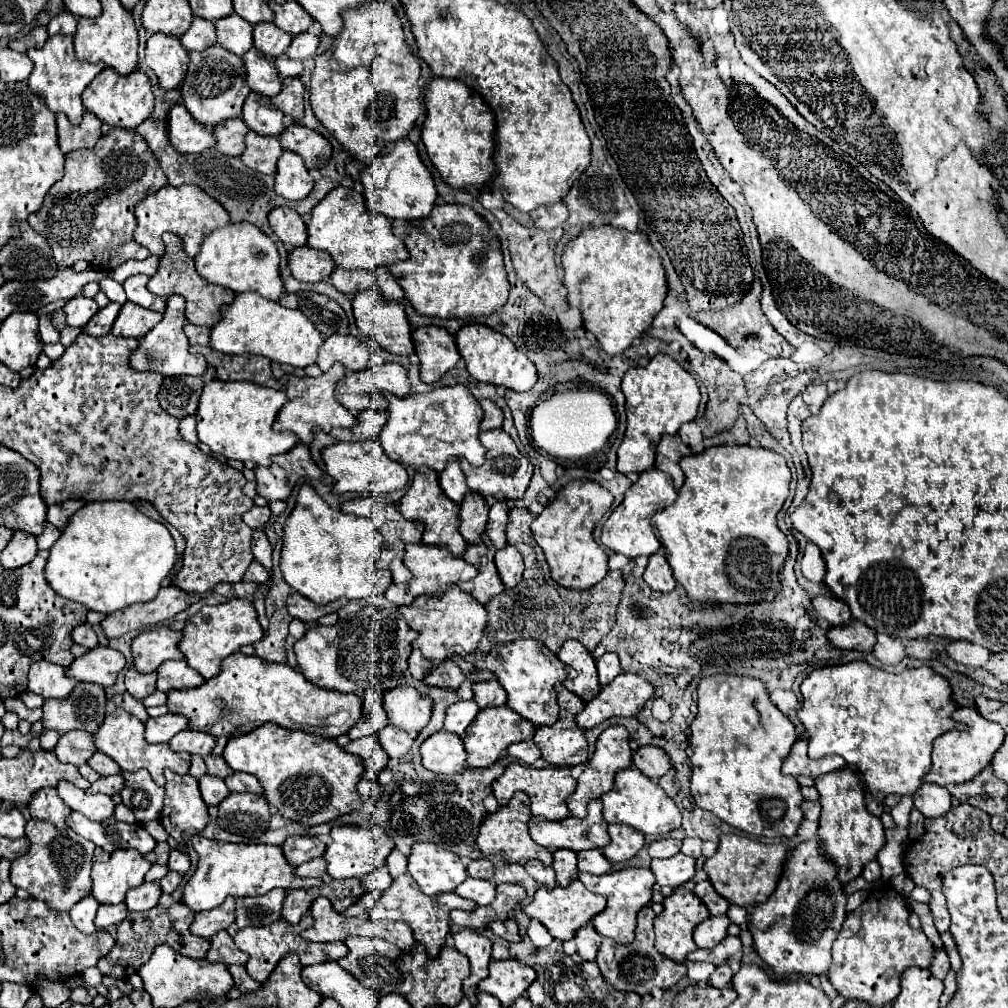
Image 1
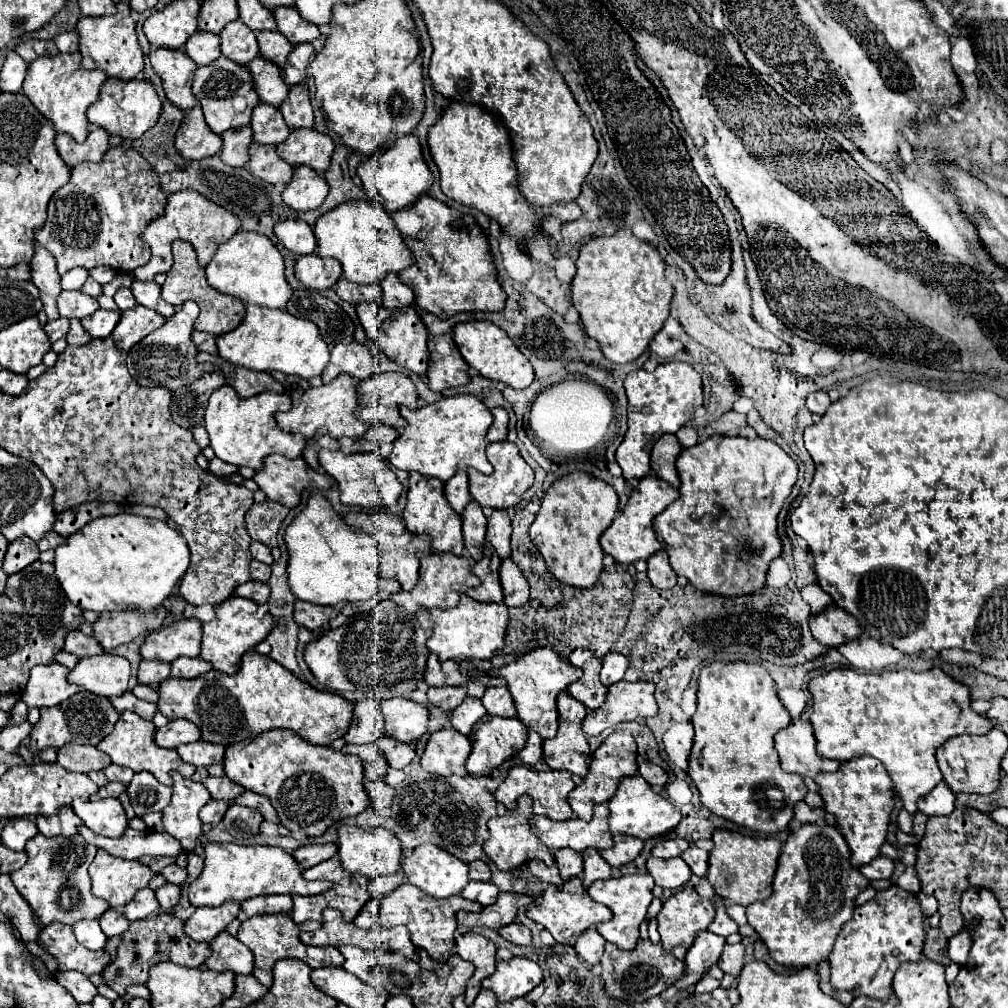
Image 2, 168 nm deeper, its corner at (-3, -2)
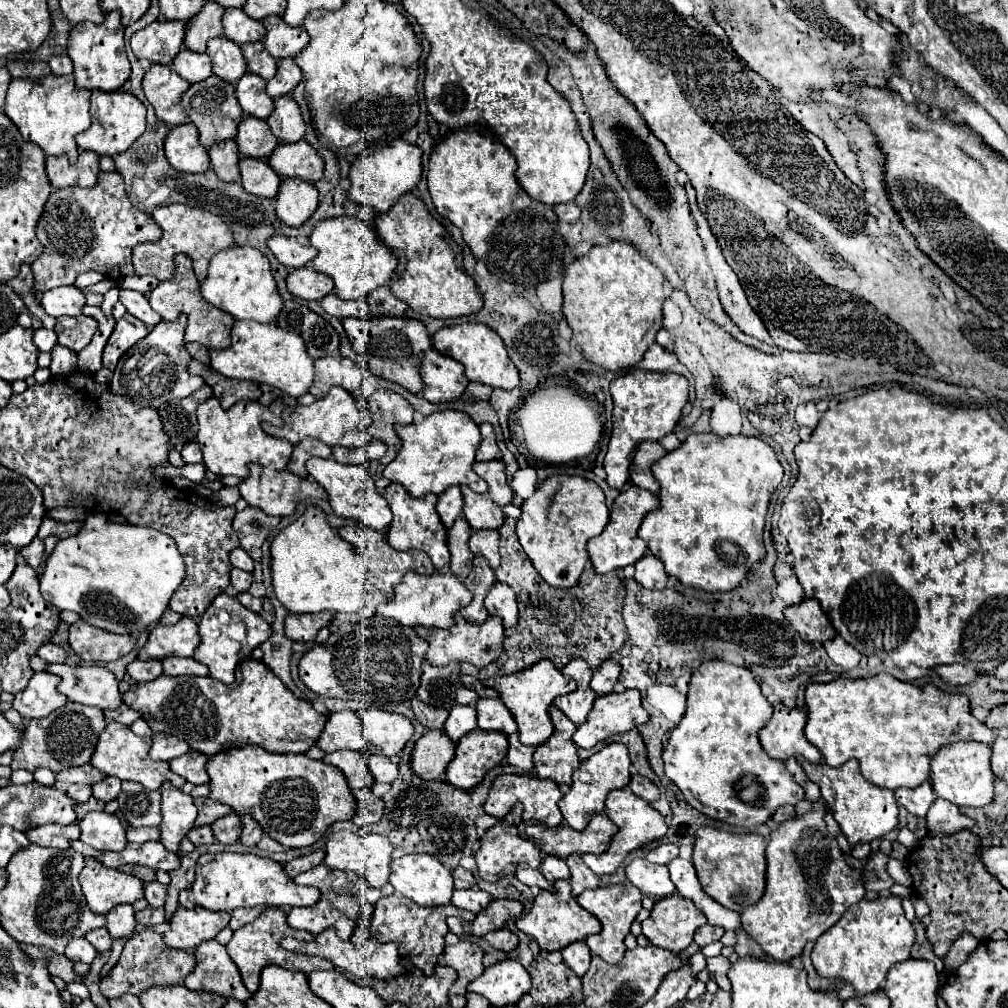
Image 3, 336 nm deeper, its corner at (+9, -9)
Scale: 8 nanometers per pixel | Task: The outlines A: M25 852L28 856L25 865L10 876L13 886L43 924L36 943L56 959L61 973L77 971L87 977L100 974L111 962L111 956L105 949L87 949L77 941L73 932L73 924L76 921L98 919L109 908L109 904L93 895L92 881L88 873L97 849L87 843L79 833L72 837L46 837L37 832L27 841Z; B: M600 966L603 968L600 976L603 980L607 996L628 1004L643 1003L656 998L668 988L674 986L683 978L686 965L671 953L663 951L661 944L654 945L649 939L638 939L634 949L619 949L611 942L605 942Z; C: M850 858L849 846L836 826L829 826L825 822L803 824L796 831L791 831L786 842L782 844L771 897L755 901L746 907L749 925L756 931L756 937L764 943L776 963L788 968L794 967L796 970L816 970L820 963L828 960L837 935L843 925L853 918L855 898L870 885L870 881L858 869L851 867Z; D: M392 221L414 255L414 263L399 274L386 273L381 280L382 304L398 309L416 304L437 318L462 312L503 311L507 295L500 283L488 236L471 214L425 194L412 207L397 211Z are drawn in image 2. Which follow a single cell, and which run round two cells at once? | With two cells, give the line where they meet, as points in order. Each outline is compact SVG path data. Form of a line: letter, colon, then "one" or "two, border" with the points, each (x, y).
A: two, border (43, 926), (51, 921), (65, 922), (72, 926)
B: one
C: one
D: two, border (398, 274), (398, 278), (413, 291), (413, 300), (415, 302)

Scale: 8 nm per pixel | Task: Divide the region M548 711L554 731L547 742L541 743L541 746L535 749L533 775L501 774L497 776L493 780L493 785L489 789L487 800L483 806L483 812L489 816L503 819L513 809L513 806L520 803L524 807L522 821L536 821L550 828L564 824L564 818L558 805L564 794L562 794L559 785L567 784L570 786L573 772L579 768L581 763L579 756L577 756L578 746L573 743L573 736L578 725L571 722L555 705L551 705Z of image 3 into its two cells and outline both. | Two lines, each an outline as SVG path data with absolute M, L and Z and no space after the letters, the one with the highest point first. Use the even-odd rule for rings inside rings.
M555 705L548 708L554 731L547 742L536 747L533 756L533 774L542 779L553 780L557 785L572 783L572 775L579 768L580 760L573 736L578 728Z
M501 774L493 780L493 785L489 789L489 794L483 812L493 816L496 819L503 819L513 806L517 803L523 805L522 821L536 821L543 823L544 826L556 828L564 824L564 818L559 810L558 802L561 800L562 794L559 785L553 780L542 779L533 775L519 774Z

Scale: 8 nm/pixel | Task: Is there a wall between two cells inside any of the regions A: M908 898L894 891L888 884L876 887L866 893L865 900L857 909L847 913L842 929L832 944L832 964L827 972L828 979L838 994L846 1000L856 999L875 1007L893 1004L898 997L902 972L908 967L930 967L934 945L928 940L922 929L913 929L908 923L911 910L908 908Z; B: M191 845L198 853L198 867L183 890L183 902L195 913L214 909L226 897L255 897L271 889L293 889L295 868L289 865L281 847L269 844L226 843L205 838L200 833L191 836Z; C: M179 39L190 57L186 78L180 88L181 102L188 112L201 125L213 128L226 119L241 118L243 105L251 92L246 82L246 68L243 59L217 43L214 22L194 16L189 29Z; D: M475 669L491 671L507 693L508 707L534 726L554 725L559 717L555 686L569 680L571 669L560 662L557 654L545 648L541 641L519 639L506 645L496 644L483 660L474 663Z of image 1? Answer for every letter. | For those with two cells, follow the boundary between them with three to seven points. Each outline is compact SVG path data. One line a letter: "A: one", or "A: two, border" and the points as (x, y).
A: one
B: one
C: two, border (216, 43), (203, 50), (189, 52)
D: one

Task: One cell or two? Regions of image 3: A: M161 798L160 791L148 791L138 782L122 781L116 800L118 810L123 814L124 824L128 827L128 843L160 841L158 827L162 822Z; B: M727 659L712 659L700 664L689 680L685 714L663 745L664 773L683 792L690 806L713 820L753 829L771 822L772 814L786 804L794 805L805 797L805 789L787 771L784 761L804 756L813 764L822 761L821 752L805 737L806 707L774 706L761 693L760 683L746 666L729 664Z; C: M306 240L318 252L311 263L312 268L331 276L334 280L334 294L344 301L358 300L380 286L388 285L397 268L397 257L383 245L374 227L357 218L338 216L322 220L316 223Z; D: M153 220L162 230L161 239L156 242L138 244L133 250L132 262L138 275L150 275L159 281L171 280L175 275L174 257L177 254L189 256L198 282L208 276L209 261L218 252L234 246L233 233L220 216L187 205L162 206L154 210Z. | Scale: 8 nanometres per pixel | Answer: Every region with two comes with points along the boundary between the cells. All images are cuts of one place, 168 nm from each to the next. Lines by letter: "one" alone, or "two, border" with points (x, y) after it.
A: two, border (128, 827), (143, 826), (157, 827)
B: two, border (774, 706), (766, 723), (757, 731), (757, 737), (766, 753), (783, 761)
C: one
D: one

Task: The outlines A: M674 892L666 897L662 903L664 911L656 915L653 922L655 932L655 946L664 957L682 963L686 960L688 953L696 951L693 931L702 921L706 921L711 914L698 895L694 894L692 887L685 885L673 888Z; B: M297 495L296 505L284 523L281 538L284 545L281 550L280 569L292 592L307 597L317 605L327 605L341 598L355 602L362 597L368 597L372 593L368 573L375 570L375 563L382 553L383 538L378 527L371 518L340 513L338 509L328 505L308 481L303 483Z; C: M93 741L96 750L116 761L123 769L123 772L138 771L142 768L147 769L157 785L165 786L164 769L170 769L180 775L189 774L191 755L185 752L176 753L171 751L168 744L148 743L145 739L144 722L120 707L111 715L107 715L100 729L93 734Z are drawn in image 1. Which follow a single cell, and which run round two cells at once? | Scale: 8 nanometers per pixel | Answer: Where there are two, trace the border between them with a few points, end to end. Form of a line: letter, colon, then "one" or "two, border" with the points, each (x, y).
A: one
B: one
C: one

